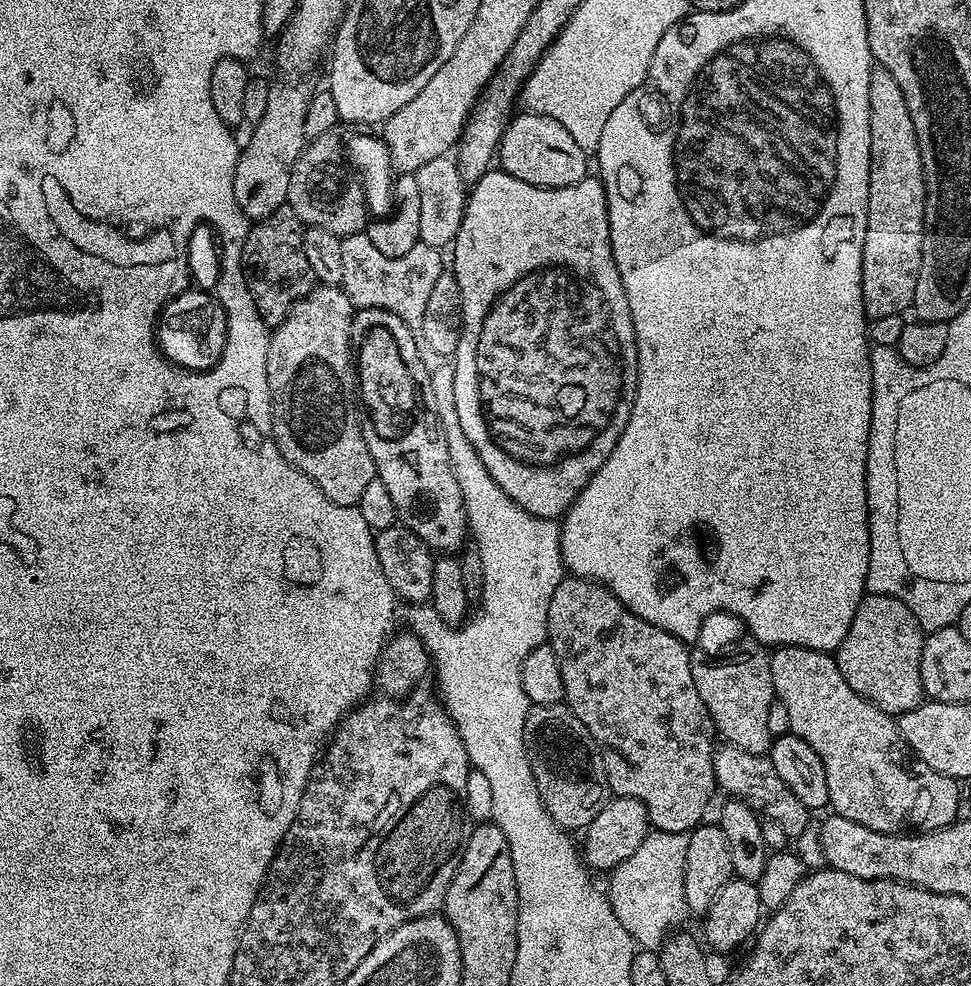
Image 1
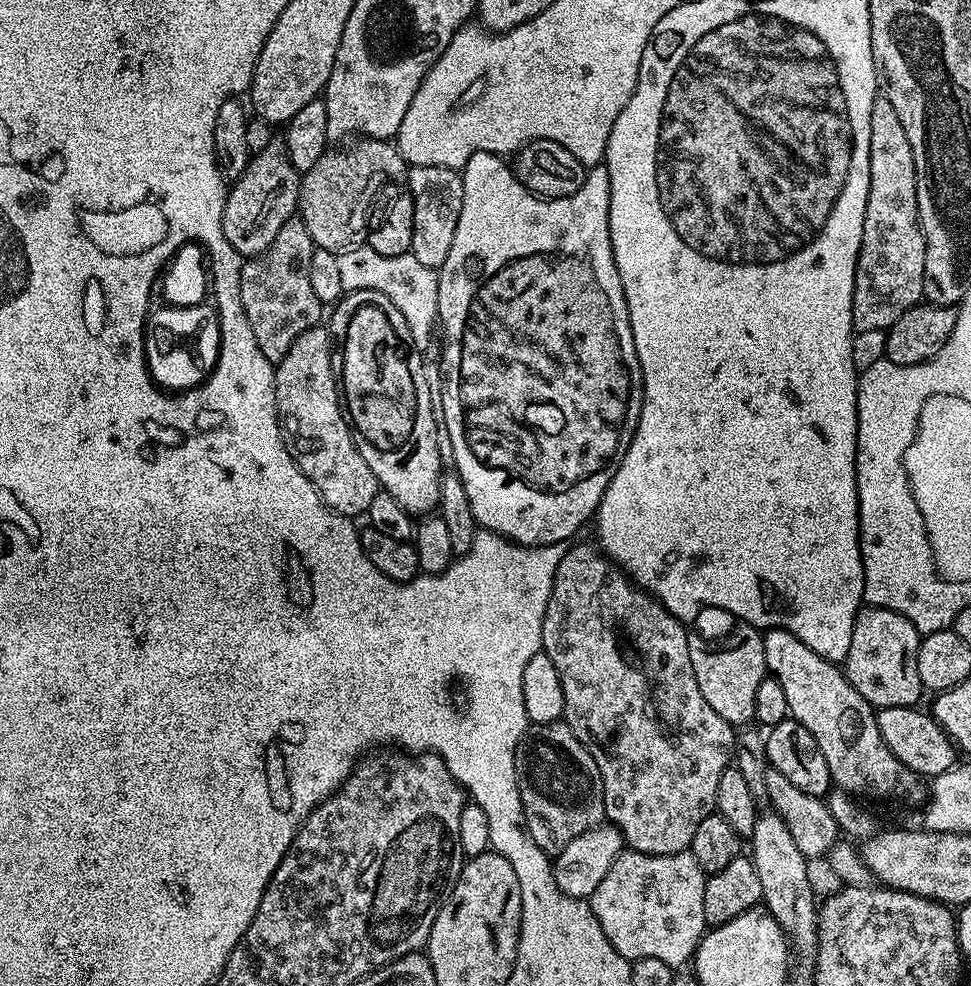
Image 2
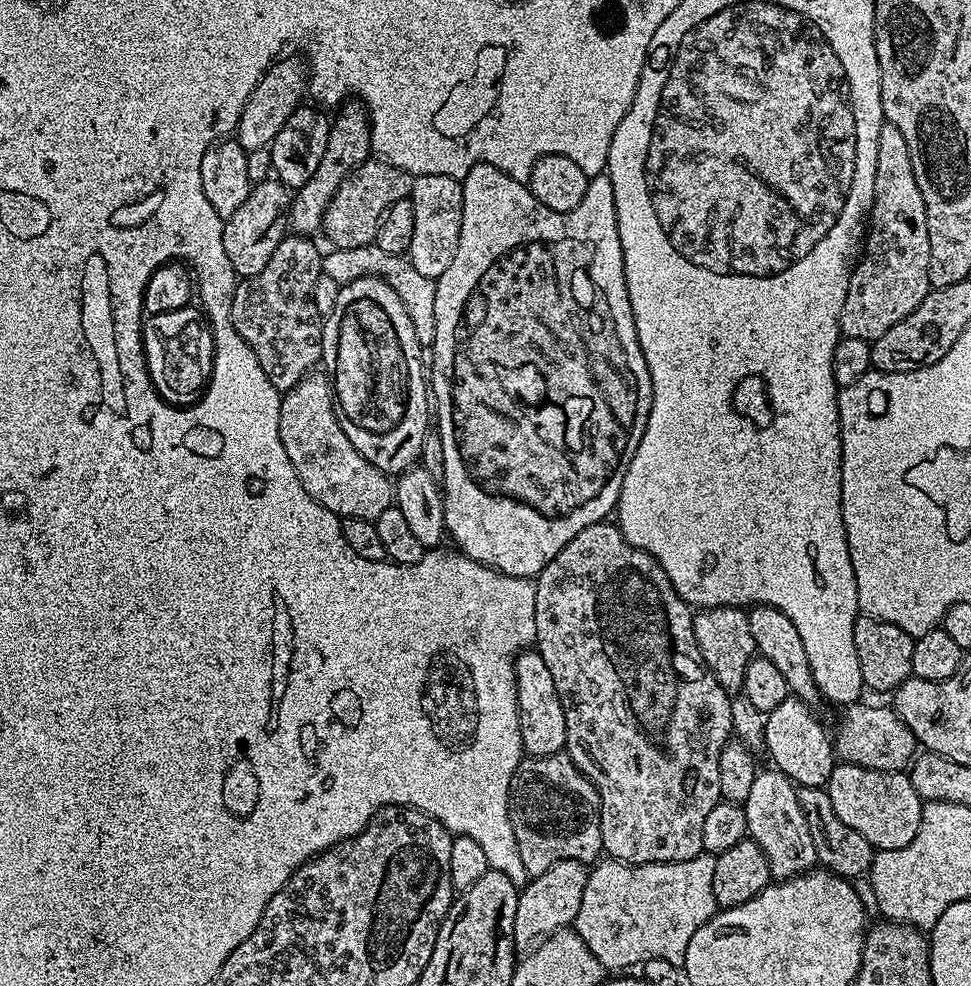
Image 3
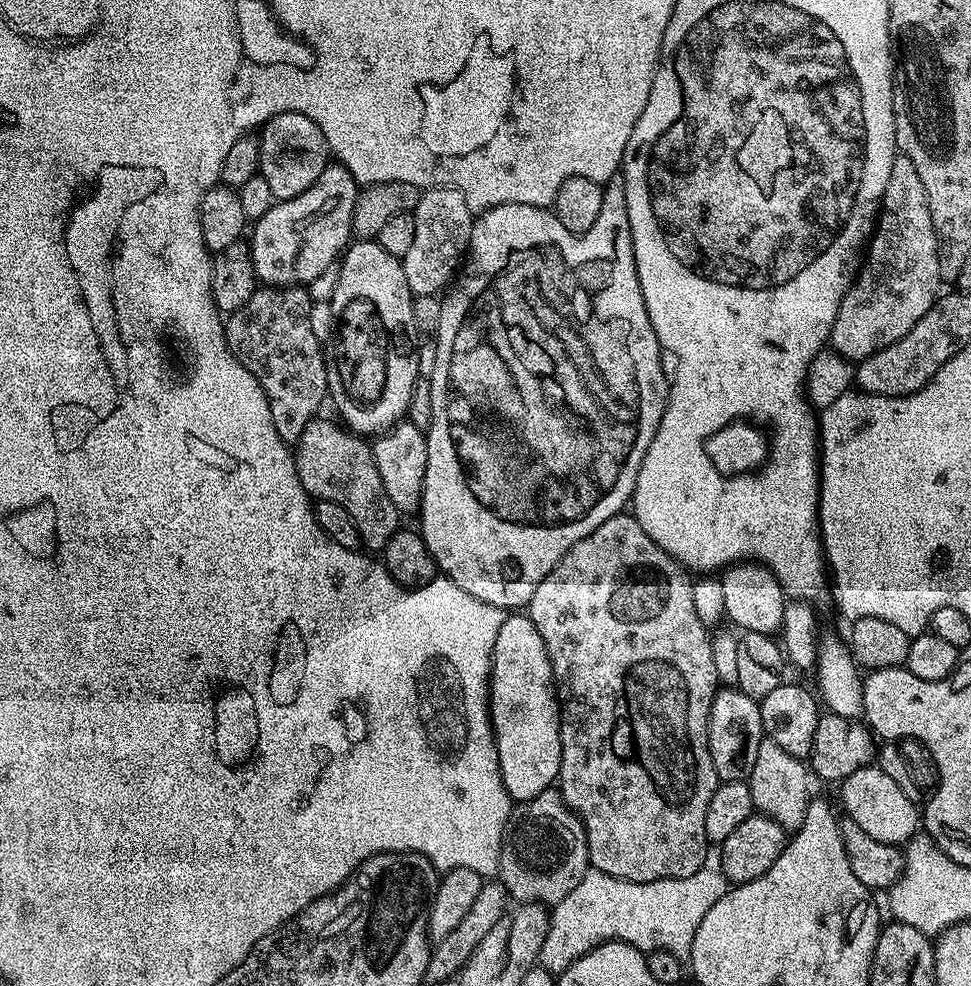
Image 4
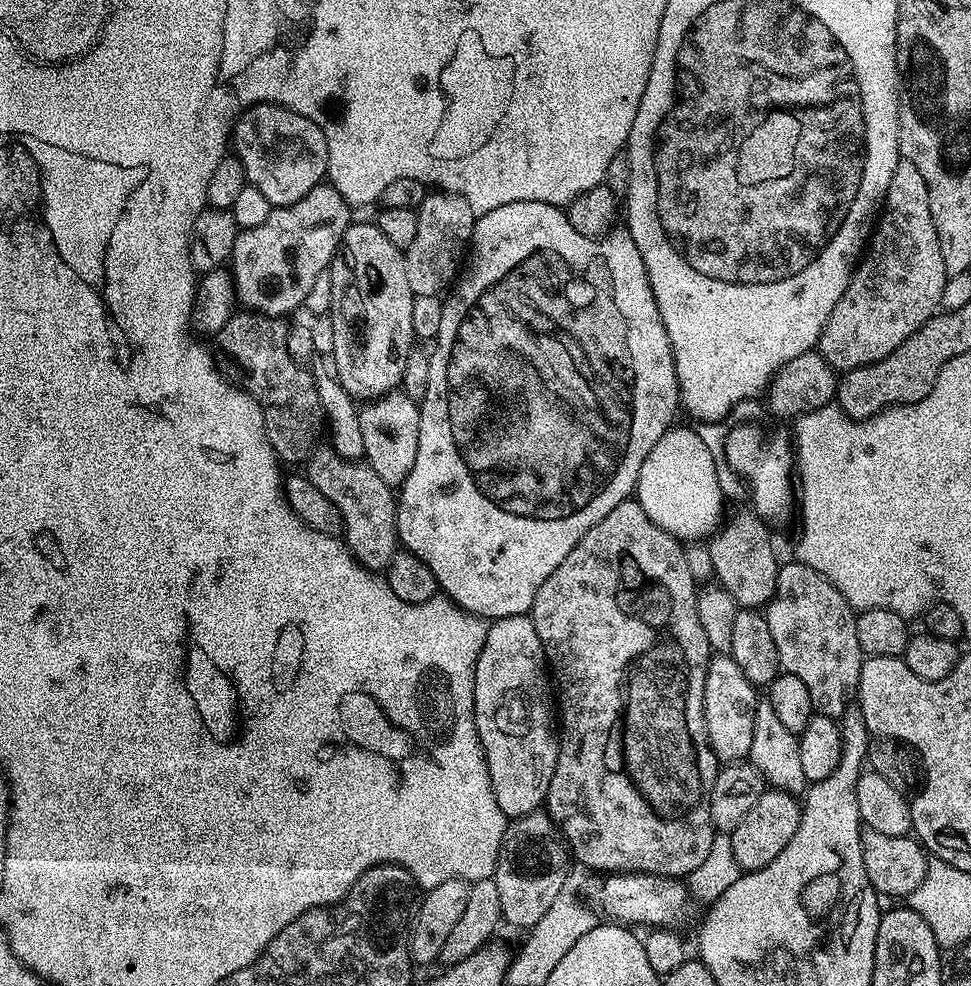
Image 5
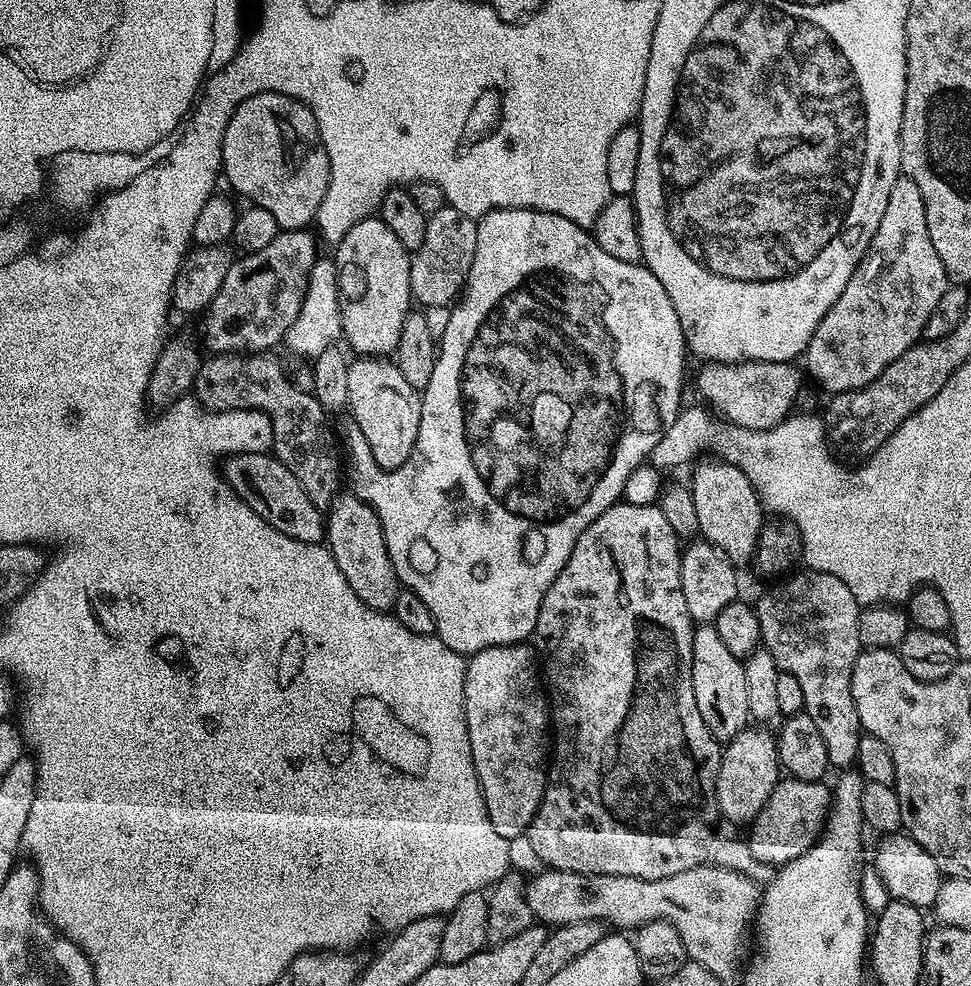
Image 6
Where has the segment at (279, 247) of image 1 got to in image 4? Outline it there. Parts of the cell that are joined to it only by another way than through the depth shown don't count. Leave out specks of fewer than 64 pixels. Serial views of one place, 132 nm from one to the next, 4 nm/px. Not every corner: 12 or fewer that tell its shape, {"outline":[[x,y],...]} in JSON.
{"outline":[[260,286],[229,350],[295,445],[328,396],[304,286]]}

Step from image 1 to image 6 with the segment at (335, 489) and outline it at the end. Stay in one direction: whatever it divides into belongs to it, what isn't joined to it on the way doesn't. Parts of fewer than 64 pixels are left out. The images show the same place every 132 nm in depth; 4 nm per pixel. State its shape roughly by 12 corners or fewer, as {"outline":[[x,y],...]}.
{"outline":[[341,491],[326,546],[350,590],[388,612],[402,585],[382,522]]}

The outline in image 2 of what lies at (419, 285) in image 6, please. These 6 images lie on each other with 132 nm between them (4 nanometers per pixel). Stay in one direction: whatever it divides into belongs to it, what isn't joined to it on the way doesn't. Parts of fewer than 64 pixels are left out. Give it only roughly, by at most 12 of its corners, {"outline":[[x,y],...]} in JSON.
{"outline":[[411,165],[411,254],[439,268],[450,254],[462,175]]}

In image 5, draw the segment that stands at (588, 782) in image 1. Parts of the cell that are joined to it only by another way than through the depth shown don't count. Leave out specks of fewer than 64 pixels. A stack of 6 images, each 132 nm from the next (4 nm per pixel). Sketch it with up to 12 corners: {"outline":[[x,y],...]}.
{"outline":[[547,811],[513,819],[494,865],[503,923],[529,930],[565,891]]}

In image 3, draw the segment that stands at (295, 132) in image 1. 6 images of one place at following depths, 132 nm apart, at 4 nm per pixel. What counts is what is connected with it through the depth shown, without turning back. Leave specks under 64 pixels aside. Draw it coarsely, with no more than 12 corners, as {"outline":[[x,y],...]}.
{"outline":[[275,178],[253,183],[224,220],[237,277],[258,274],[286,235],[292,197]]}

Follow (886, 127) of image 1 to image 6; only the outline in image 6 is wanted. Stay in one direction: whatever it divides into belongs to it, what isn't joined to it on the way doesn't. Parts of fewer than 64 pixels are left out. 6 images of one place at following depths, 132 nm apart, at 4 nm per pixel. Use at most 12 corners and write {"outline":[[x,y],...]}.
{"outline":[[901,174],[802,357],[828,394],[921,343],[949,286]]}

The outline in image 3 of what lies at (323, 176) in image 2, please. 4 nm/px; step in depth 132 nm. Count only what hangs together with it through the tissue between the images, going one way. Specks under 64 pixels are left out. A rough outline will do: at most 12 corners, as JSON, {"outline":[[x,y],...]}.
{"outline":[[379,158],[360,164],[326,206],[335,248],[366,246],[412,195],[413,177]]}

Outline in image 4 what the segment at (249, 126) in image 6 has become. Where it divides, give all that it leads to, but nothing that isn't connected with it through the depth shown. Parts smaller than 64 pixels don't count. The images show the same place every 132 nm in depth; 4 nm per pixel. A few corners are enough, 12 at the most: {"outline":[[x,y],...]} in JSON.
{"outline":[[306,114],[263,125],[259,174],[277,201],[310,190],[330,162]]}

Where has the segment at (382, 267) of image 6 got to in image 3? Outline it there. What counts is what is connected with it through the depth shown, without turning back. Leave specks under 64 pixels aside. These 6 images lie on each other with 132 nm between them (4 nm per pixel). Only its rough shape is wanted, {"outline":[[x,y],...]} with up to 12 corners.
{"outline":[[377,276],[343,285],[334,403],[395,478],[419,461],[430,384]]}

